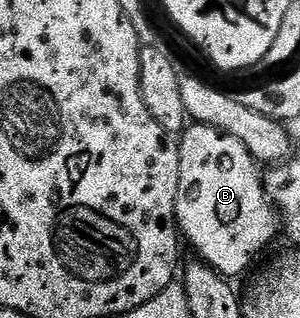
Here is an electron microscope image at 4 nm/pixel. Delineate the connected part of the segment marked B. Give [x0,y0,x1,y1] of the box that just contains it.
[174,123,280,277]

